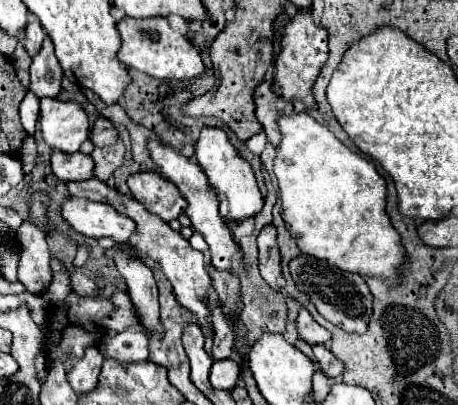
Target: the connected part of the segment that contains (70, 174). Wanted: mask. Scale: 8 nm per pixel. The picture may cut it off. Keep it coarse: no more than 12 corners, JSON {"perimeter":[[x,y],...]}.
{"perimeter":[[52,153],[52,173],[68,181],[94,177],[84,153]]}

